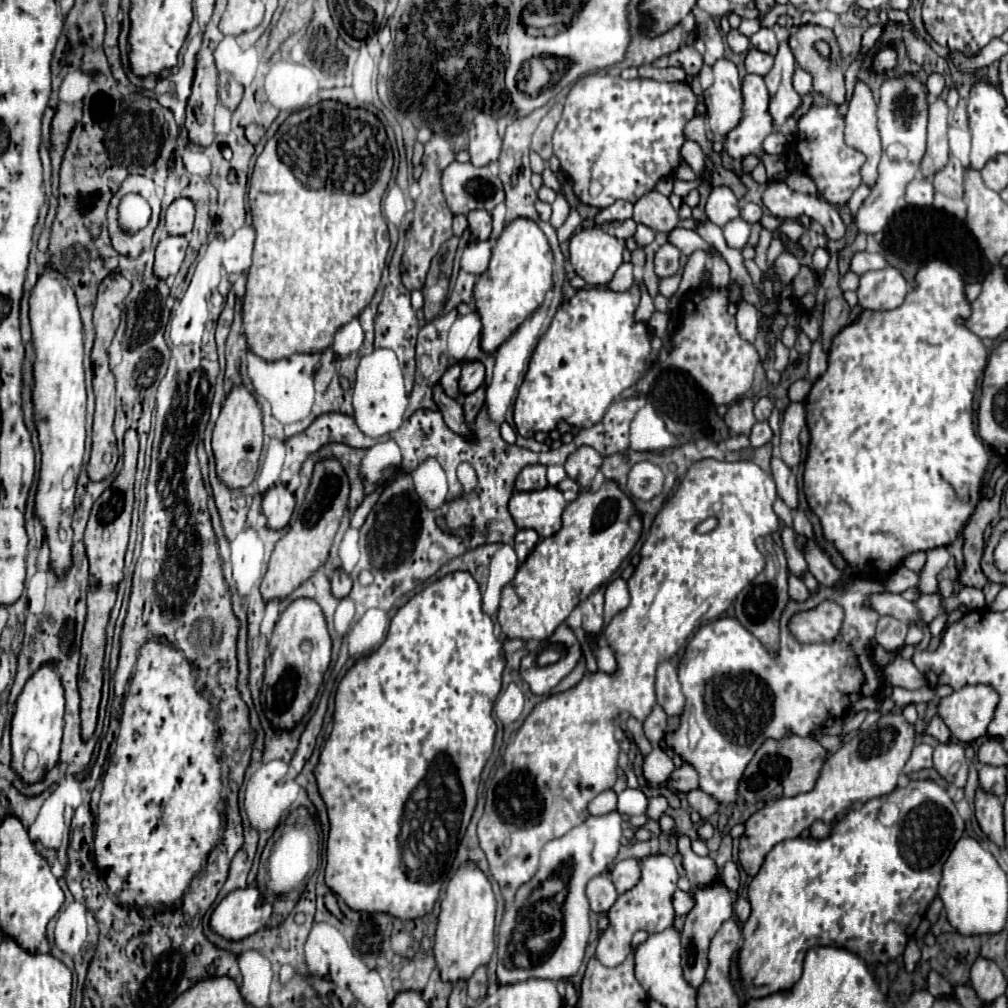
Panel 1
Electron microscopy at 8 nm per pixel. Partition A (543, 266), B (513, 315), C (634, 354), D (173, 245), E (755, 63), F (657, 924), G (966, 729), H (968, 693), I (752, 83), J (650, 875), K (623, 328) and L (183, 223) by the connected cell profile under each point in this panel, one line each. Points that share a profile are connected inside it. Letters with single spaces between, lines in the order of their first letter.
A B
C K
D
E
F J
G H
I
L

